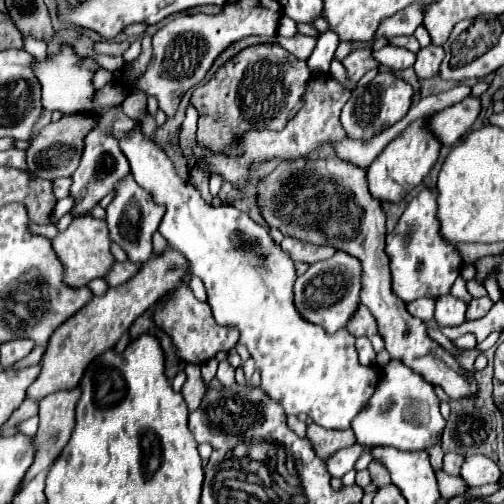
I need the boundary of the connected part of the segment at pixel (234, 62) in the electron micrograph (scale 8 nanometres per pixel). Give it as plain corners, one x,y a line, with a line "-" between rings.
254,44
244,50
240,50
236,56
232,56
204,86
198,86
192,92
190,102
196,106
200,118
198,118
198,140
208,144
216,152
228,152
236,154
236,136
240,136
246,130
282,130
288,120
298,112
302,106
302,92
304,82
310,78
310,68
304,60
294,58
288,50
284,50
280,44

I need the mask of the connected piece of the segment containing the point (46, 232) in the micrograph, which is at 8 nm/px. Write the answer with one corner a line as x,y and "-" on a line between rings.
30,222
30,231
34,232
34,234
40,234
50,240
52,240
57,234
58,230
56,225
49,224
49,225
39,225

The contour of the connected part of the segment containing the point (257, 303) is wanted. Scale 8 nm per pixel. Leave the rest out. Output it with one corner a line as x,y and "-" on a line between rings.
118,116
112,134
120,140
120,148
126,154
134,180
146,188
158,204
166,206
166,214
160,224
160,234
166,238
168,248
178,250
190,264
190,272
194,276
200,276
206,294
208,304
212,308
212,314
220,326
230,326
240,332
238,344
246,346
252,360
256,362
256,368
262,374
264,394
270,400
276,400
286,414
306,414
316,424
324,428
344,428
344,422
352,422
358,412
362,412
368,406
368,400
372,398
372,392
376,392
376,384
380,380
380,368
376,364
362,366
358,362
358,352
354,348
354,336
348,330
340,330
334,336
326,334
324,328
304,320
300,312
296,312
294,304
294,280
296,280
296,268
292,258
272,240
270,230
266,224
254,222
248,214
240,212
238,208
226,204
226,206
210,206
202,200
198,190
186,180
182,180
176,170
172,168
170,158
164,154
162,148
158,148
152,138
146,138
142,130
136,130
130,138
126,138
126,132
132,130
134,120
128,120
128,116

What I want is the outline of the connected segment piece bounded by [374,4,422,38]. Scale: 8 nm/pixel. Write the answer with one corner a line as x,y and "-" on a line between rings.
412,4
404,10
400,10
396,16
390,16
388,20
384,20
384,24
380,24
380,28
376,30
374,38
408,36
408,34
414,34
414,30
420,24
422,24
422,10
420,10
420,6

